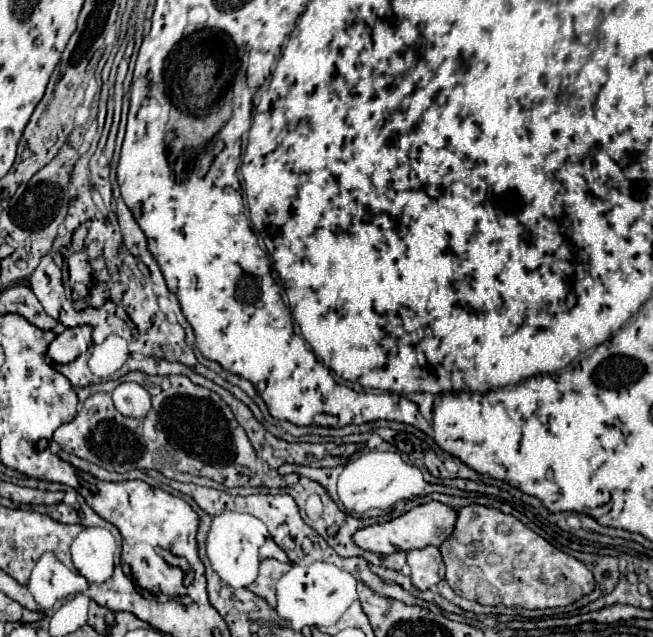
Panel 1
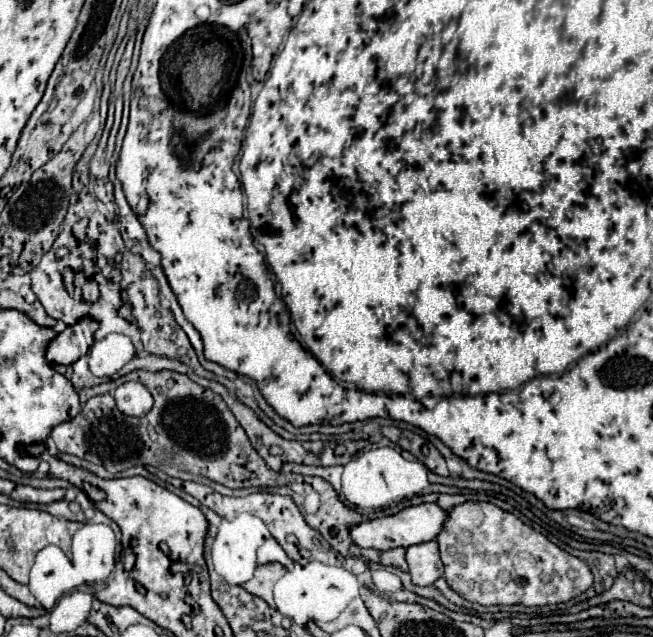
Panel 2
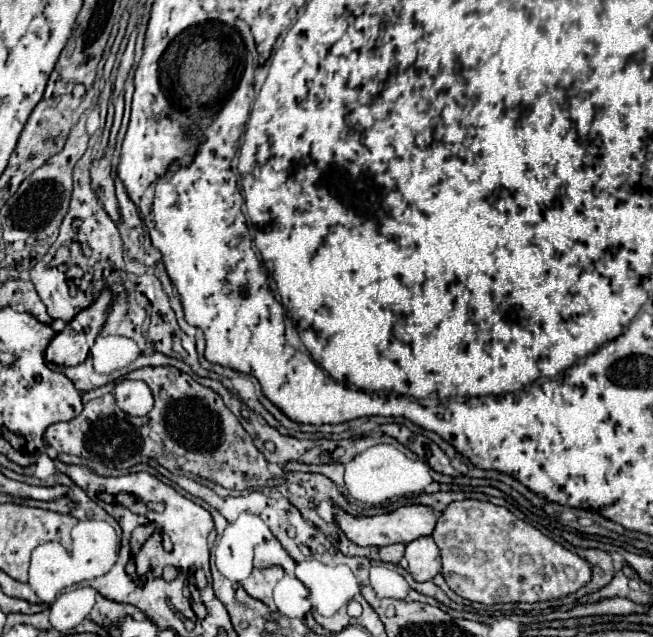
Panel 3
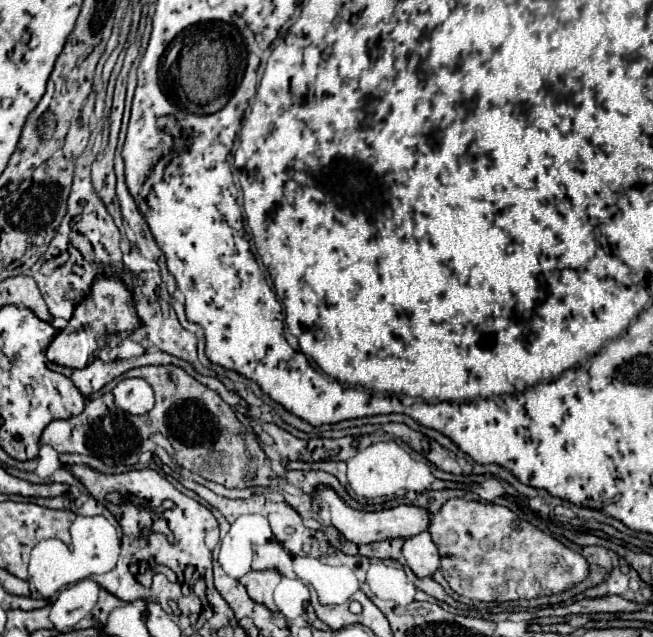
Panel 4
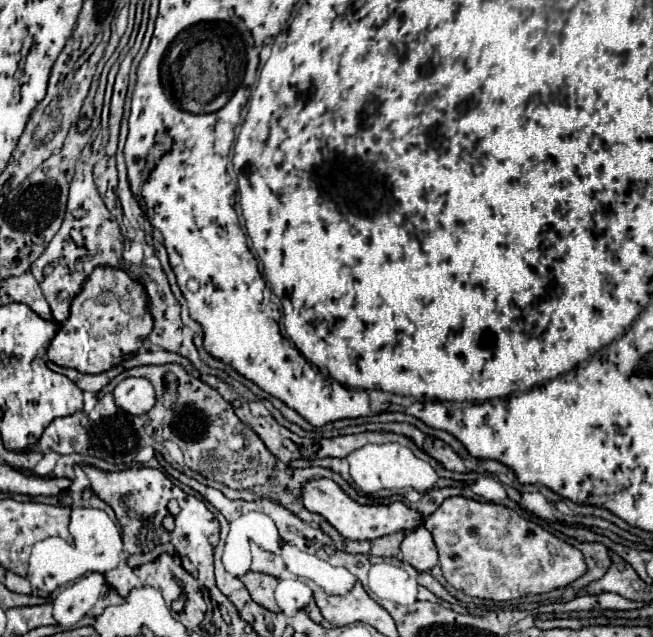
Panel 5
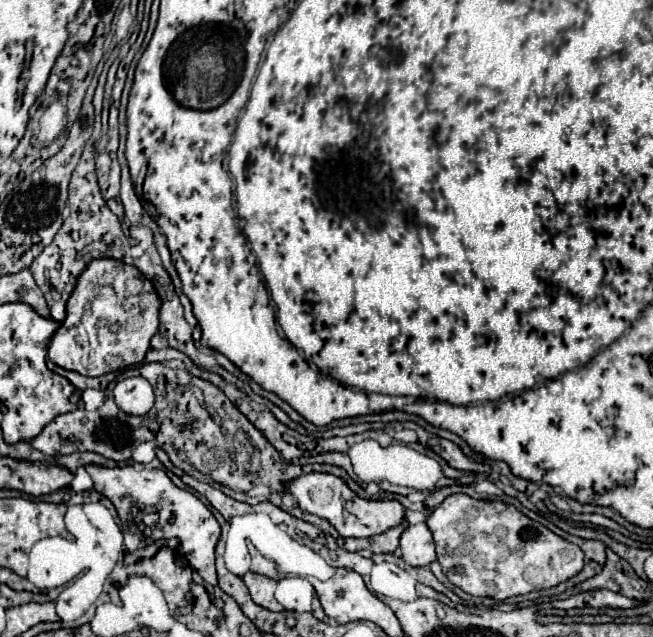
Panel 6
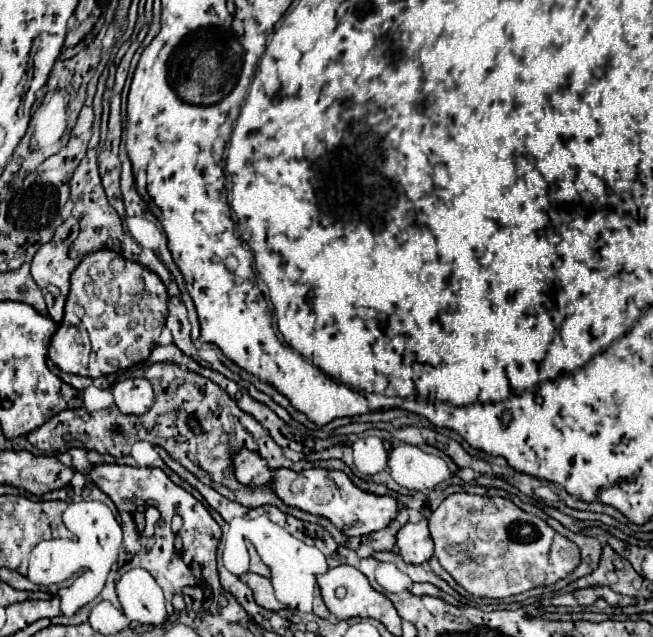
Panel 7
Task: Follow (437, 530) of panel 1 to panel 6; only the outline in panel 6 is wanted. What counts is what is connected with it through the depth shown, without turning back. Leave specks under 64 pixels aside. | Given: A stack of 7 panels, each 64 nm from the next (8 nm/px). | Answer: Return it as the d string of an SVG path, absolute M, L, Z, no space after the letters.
M304 474L288 482L288 490L298 498L298 506L310 514L326 518L342 538L370 538L402 524L406 510L398 500L362 500L340 478L332 474Z

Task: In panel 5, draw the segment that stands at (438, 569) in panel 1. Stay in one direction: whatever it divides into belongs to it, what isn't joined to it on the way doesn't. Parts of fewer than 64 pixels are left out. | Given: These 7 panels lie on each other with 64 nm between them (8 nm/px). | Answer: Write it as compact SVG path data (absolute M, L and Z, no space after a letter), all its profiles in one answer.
M424 526L406 534L400 550L404 554L404 562L414 566L418 572L430 572L438 564L438 552L432 534Z

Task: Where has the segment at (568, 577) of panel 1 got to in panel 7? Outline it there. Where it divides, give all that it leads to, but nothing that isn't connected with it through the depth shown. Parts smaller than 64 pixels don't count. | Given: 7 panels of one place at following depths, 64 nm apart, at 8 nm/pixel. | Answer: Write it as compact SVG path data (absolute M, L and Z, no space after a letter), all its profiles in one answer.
M464 492L452 494L432 512L428 522L436 546L434 556L440 560L442 568L456 580L456 584L460 584L472 596L508 598L536 586L550 586L566 578L580 564L580 548L576 548L576 544L552 530L544 520L520 510L508 498L472 496Z

